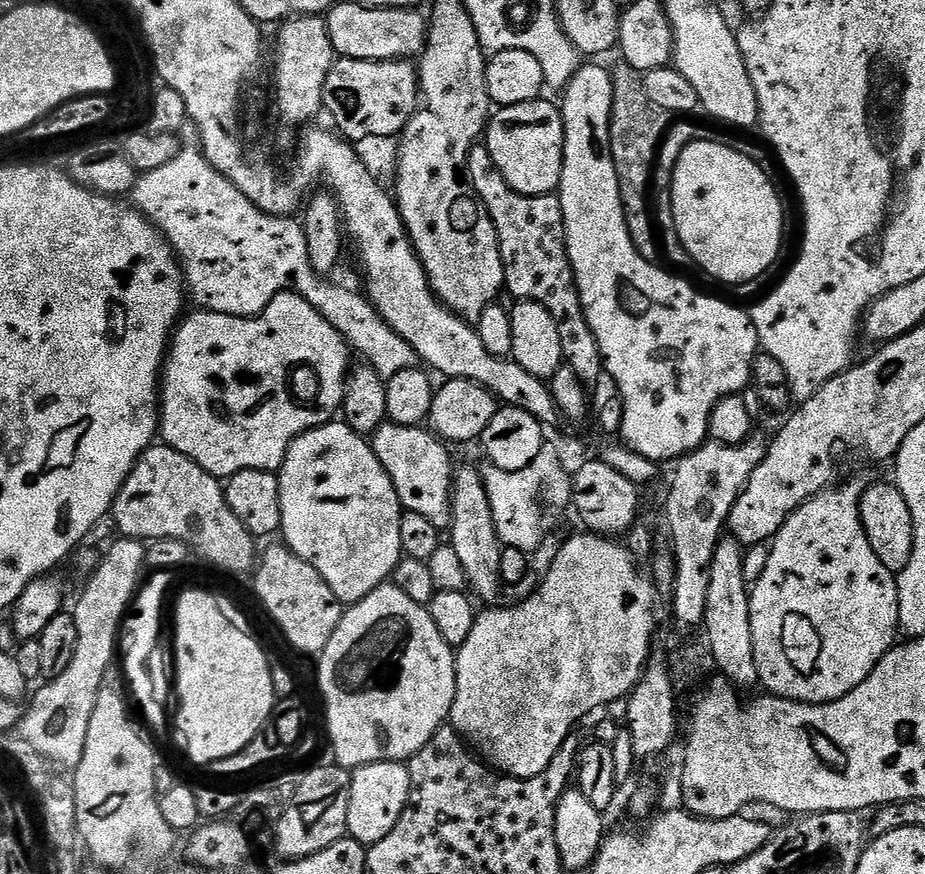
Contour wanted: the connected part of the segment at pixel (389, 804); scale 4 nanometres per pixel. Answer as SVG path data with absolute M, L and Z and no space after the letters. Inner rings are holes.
M396 758L367 760L351 769L348 782L348 809L346 810L347 835L360 844L371 846L394 828L402 816L414 781L408 773L407 763Z

